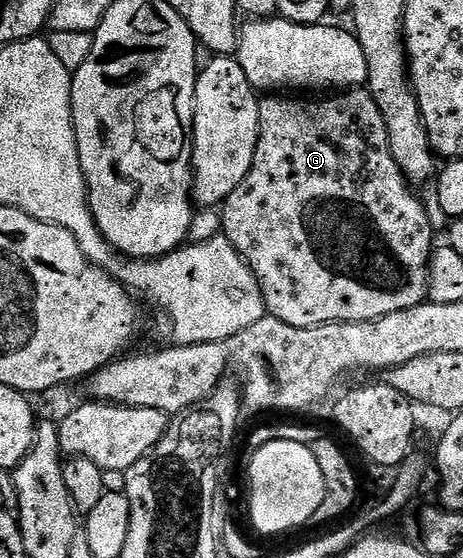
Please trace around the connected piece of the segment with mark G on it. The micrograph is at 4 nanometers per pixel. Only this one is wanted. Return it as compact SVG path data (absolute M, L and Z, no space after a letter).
M347 89L342 93L335 93L332 99L283 99L287 97L263 97L259 100L259 140L257 141L257 149L253 157L253 165L249 169L249 173L245 177L245 181L241 181L241 185L237 185L237 189L227 200L221 204L221 212L223 211L223 227L222 234L237 249L237 253L249 265L249 269L257 277L257 281L261 285L263 300L267 306L267 315L272 319L280 319L285 321L285 325L293 325L294 327L320 327L326 323L360 323L361 321L373 321L385 317L389 313L397 313L401 309L409 309L413 305L421 305L425 302L429 295L429 284L431 281L431 253L433 244L437 239L437 232L430 228L429 215L423 204L422 198L418 194L415 195L412 184L403 175L397 161L393 161L393 149L389 145L389 133L385 129L385 117L381 117L381 109L377 109L377 101L373 101L371 92L366 89Z

